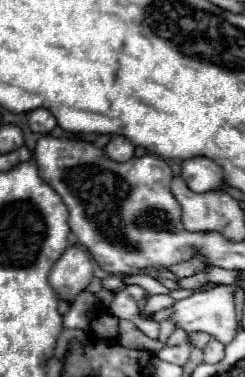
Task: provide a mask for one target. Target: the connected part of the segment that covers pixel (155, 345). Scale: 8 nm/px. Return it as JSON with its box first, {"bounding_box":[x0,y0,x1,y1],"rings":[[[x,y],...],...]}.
{"bounding_box":[120,321,162,351],"rings":[[[120,321],[120,341],[128,347],[136,345],[136,347],[148,347],[150,351],[160,351],[162,349],[162,343],[160,341],[154,341],[150,337],[146,337],[134,323],[130,321]]]}

